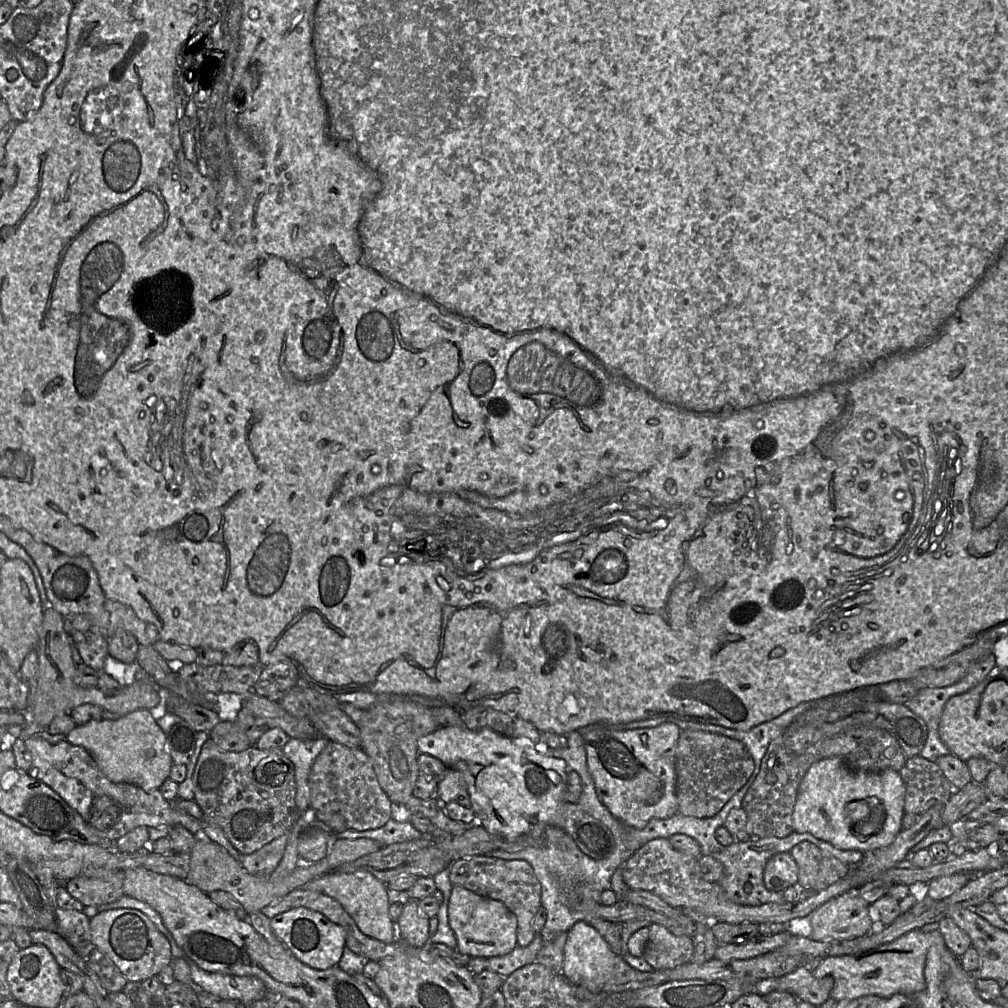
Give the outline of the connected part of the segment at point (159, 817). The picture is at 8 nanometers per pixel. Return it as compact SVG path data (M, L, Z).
M23 737L23 740L24 740L24 744L26 748L29 750L32 756L32 765L31 765L31 768L27 772L32 777L42 781L43 783L48 785L50 788L52 788L72 809L74 809L76 812L80 814L80 816L83 818L87 827L99 837L109 839L109 840L116 840L124 836L126 833L130 832L131 830L135 829L136 827L140 827L140 826L146 826L146 827L157 827L160 825L165 825L165 826L170 826L170 827L173 826L172 805L169 801L164 799L164 797L160 793L160 790L156 789L156 790L151 790L151 791L145 791L139 786L136 786L133 784L114 783L110 781L99 770L93 756L82 746L76 746L67 741L61 741L56 744L51 744L40 737Z

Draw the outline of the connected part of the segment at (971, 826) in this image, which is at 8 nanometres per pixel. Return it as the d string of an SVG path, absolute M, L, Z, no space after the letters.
M967 818L949 824L952 839L967 851L979 851L993 848L1000 837L1000 832L991 823Z

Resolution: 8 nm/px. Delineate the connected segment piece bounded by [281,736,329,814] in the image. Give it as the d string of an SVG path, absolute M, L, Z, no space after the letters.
M318 736L312 740L300 740L290 738L281 749L282 753L288 757L295 771L296 781L296 805L304 814L310 805L309 774L317 756L325 748L329 740L323 736Z

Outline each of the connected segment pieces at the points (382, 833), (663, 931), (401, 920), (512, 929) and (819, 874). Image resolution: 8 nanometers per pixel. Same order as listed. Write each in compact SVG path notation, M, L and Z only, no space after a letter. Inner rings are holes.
M390 818L384 826L377 829L366 831L347 829L336 834L338 837L337 840L369 838L379 842L382 847L393 843L401 843L423 838L423 834L414 828L410 822L398 822L393 818Z
M651 923L643 958L655 970L672 969L688 963L694 954L694 939L676 936L665 926Z
M410 899L395 923L397 936L404 943L421 948L429 942L429 919L418 908L418 900Z
M454 885L448 902L448 920L457 939L455 950L462 954L491 958L508 954L517 946L517 918L499 900Z
M808 841L796 844L789 852L797 864L797 886L802 891L818 891L846 876L849 866Z

